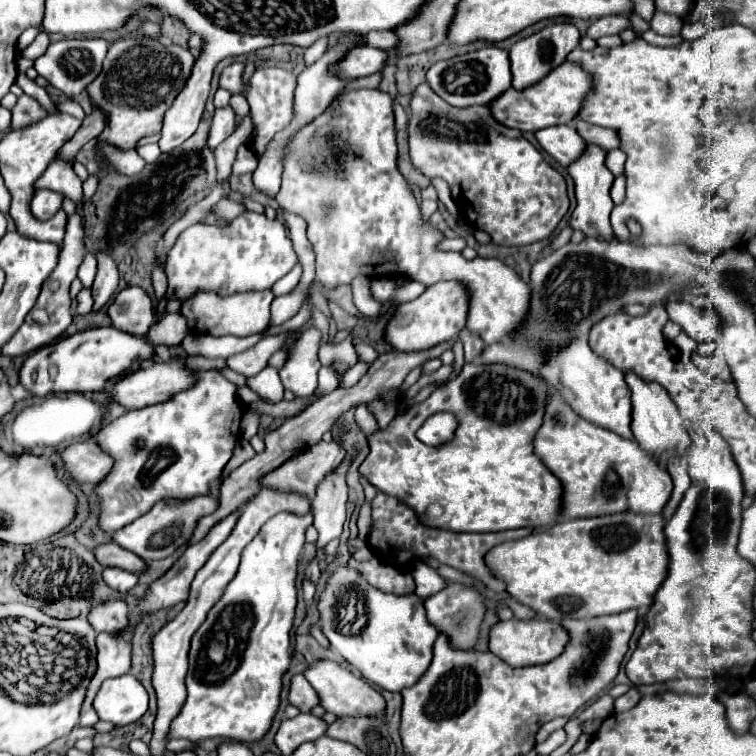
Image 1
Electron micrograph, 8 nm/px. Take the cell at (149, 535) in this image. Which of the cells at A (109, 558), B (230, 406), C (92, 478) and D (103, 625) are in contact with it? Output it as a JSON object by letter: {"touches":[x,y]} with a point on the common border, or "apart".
{"A":{"touches":[130,550]},"B":{"touches":[171,498]},"C":"apart","D":"apart"}

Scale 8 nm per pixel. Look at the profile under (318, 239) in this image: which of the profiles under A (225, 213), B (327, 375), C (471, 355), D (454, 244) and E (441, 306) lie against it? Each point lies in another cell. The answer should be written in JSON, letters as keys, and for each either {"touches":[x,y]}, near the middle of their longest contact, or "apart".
{"A":"apart","B":"apart","C":{"touches":[476,335]},"D":{"touches":[444,250]},"E":{"touches":[467,290]}}

